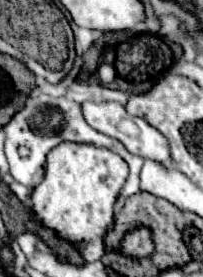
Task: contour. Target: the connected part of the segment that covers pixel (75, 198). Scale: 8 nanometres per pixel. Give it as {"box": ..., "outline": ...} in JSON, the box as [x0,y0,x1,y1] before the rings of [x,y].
{"box":[31,143,127,261],"outline":[[[61,143],[49,151],[45,177],[31,193],[33,219],[75,245],[85,261],[97,261],[105,255],[105,235],[113,227],[113,205],[127,173],[127,163],[109,149]]]}

